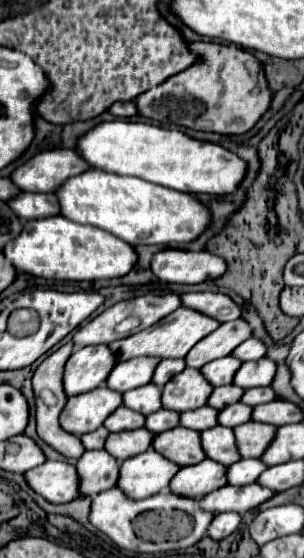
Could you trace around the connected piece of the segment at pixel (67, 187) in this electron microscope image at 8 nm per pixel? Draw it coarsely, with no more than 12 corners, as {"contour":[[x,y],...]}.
{"contour":[[103,170],[55,190],[61,216],[131,246],[191,242],[193,196]]}

